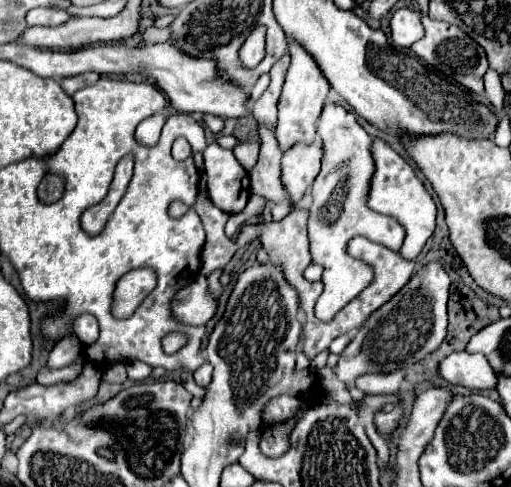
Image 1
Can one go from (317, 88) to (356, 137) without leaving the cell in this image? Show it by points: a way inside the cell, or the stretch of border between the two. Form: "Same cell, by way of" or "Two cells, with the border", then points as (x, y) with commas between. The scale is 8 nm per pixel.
Two cells, with the border (317, 138), (317, 121), (320, 117), (320, 114), (322, 113), (323, 107), (325, 106), (325, 101), (327, 101), (327, 99), (330, 97)

